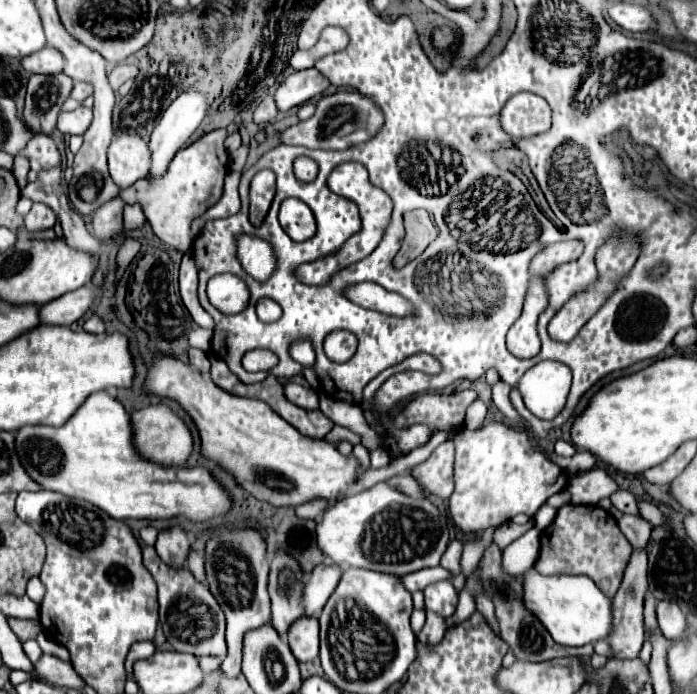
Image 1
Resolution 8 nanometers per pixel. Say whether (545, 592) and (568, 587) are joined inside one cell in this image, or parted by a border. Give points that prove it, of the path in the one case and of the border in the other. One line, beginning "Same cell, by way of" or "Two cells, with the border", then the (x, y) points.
Same cell, by way of (557, 592)

